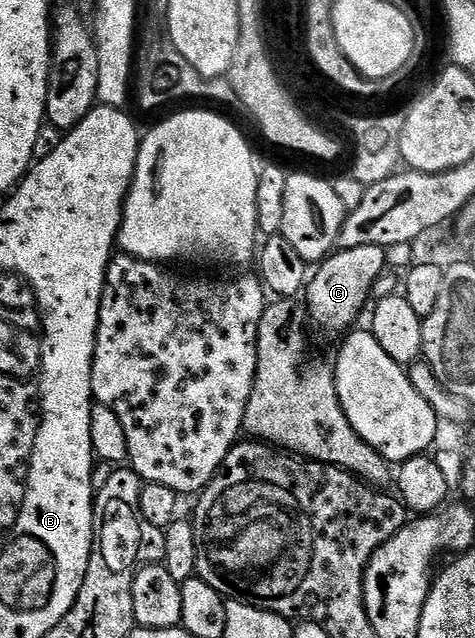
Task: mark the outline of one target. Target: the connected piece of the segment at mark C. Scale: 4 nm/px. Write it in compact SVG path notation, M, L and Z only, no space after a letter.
M362 244L362 248L337 249L319 263L306 283L306 314L311 325L313 322L332 334L355 327L356 317L363 312L364 305L366 310L369 305L368 298L373 297L374 284L385 277L384 265L388 262L388 254L389 251L385 247Z

